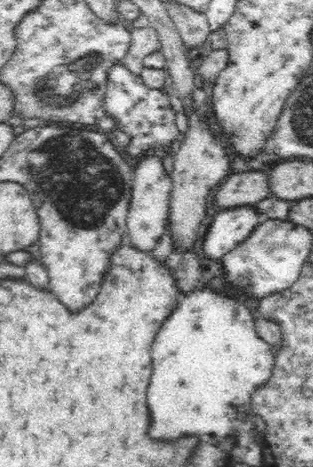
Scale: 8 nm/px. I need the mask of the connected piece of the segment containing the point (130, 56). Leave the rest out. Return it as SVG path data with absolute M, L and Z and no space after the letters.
M148 25L143 28L130 30L131 47L127 55L121 62L129 71L135 75L140 75L145 68L144 59L155 51L160 51L161 42L159 41L156 30Z

